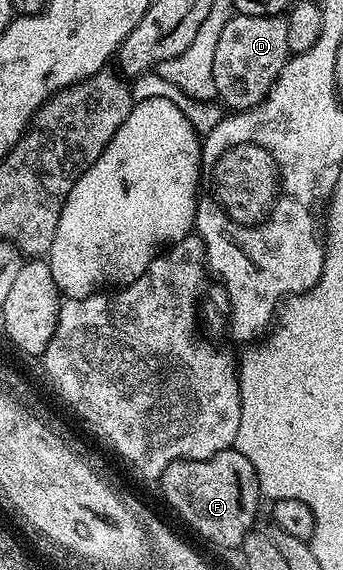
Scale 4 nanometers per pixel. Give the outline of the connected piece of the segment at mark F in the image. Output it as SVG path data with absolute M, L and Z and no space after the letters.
M235 448L215 452L203 460L175 460L167 464L159 485L165 502L198 534L217 546L240 547L241 541L254 529L257 505L263 502L259 480L251 460Z

